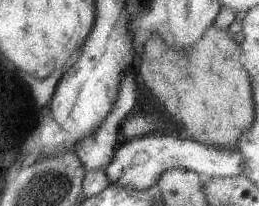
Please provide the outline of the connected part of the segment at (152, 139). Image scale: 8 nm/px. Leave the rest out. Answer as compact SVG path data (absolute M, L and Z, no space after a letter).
M162 133L146 134L127 140L115 148L110 164L103 170L110 184L116 184L126 190L144 190L155 185L164 170L184 168L206 177L232 177L241 175L242 154L235 150L216 148L181 138L164 136Z

